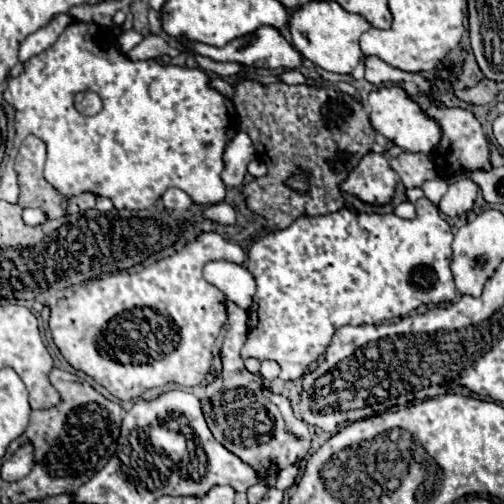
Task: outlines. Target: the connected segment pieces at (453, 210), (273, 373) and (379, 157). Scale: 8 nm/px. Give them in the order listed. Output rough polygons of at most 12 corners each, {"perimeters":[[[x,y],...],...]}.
{"perimeters":[[[471,180],[449,186],[441,198],[445,216],[461,216],[473,208],[479,186]],[[275,361],[261,363],[260,374],[273,380],[279,376],[280,367]],[[369,152],[341,184],[365,204],[385,206],[399,176]]]}

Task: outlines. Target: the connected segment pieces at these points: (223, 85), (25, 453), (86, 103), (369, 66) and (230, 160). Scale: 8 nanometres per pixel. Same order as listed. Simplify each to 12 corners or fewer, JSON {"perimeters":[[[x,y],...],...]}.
{"perimeters":[[[211,78],[211,88],[233,98],[233,86],[223,78]],[[23,446],[1,468],[7,482],[29,474],[33,466],[31,446]],[[81,92],[75,106],[81,114],[101,112],[103,102],[95,92]],[[377,56],[365,58],[365,80],[381,86],[411,80]],[[239,132],[223,152],[227,186],[241,186],[255,156],[253,142]]]}

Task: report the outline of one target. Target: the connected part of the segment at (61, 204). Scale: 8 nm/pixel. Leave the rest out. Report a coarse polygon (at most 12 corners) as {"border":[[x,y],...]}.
{"border":[[45,144],[19,148],[19,206],[49,218],[95,208],[95,194],[63,198],[43,177]]}

